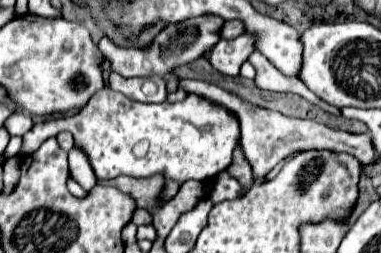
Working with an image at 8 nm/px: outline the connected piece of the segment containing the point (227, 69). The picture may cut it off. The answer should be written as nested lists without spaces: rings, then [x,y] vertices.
[[[241,35],[237,39],[231,41],[219,41],[211,55],[209,55],[209,63],[223,75],[237,75],[239,67],[243,65],[243,61],[247,61],[247,57],[253,53],[253,45],[251,45],[251,37]]]

